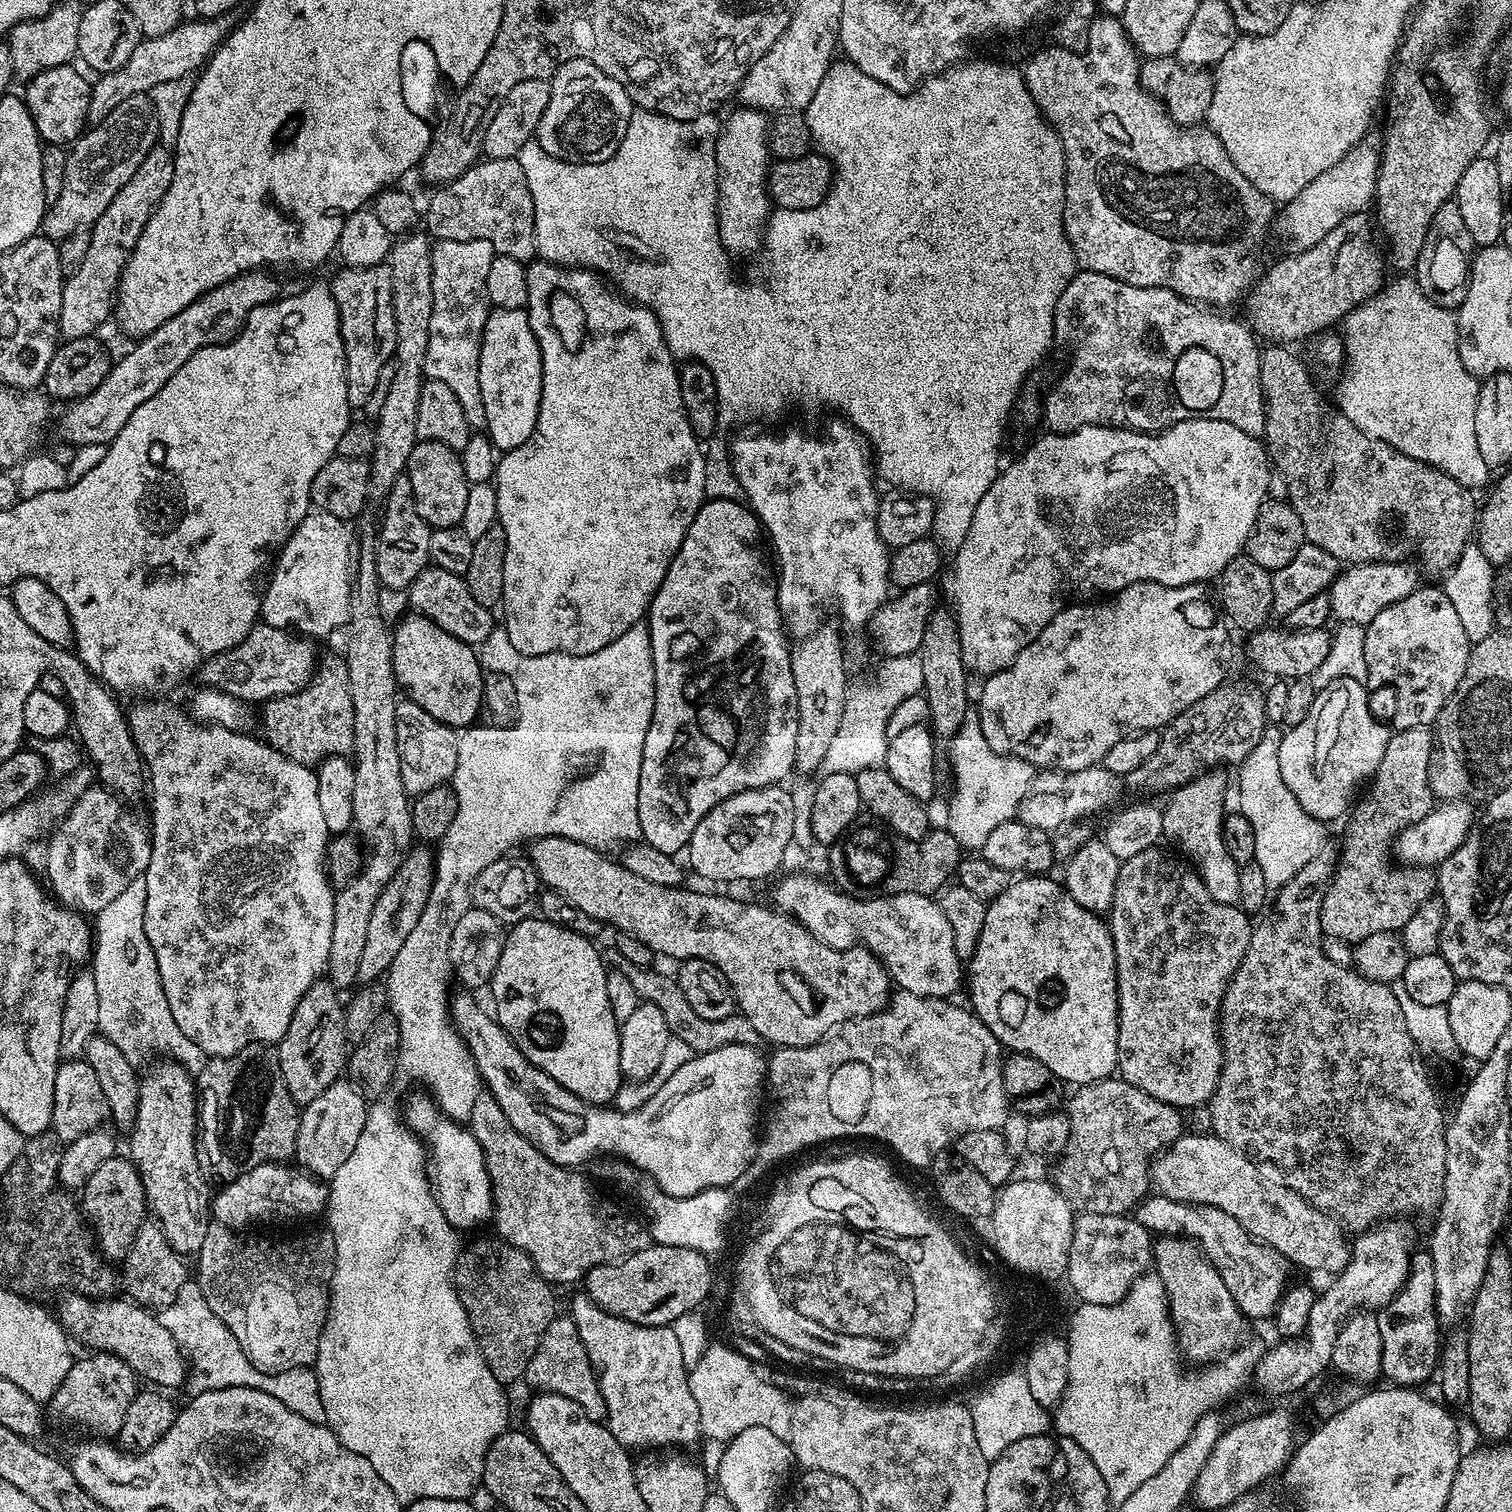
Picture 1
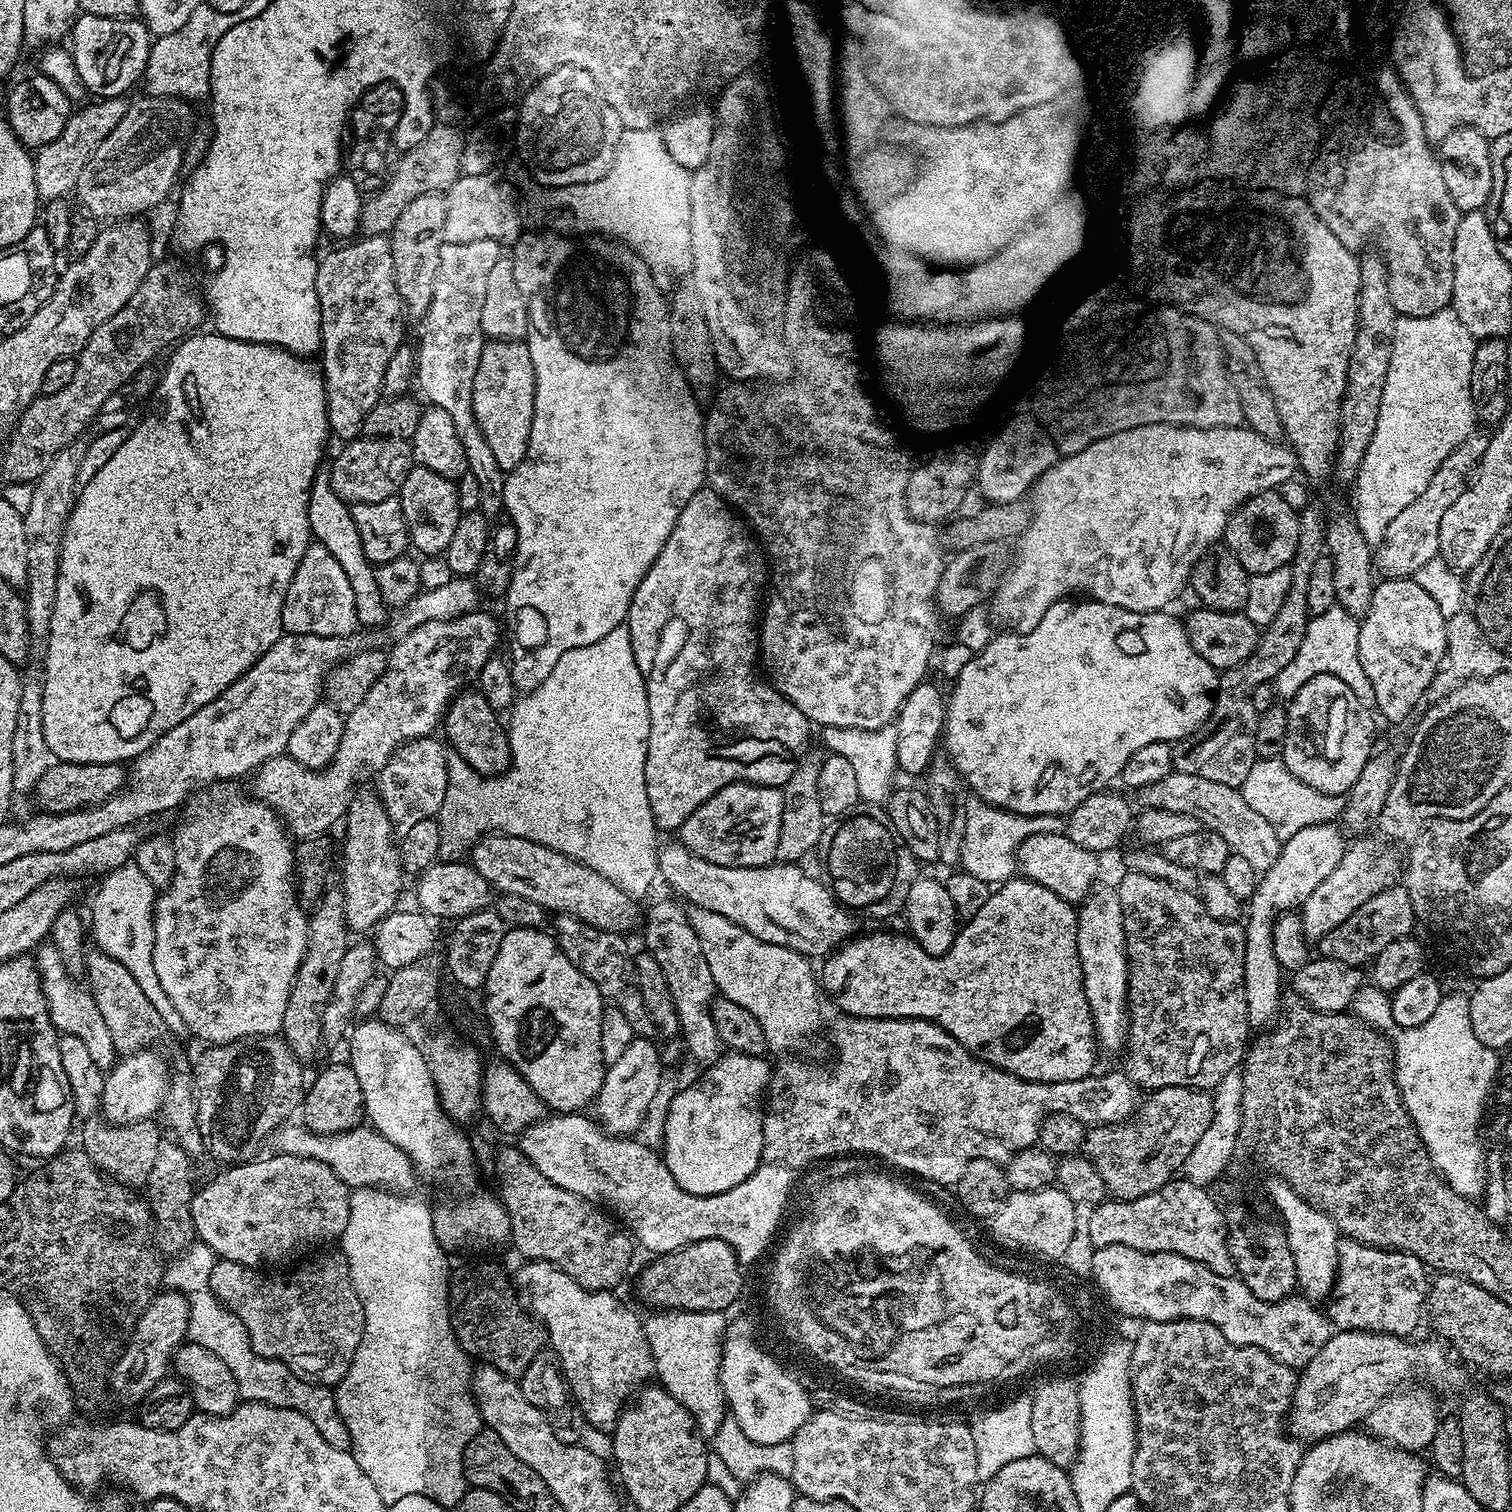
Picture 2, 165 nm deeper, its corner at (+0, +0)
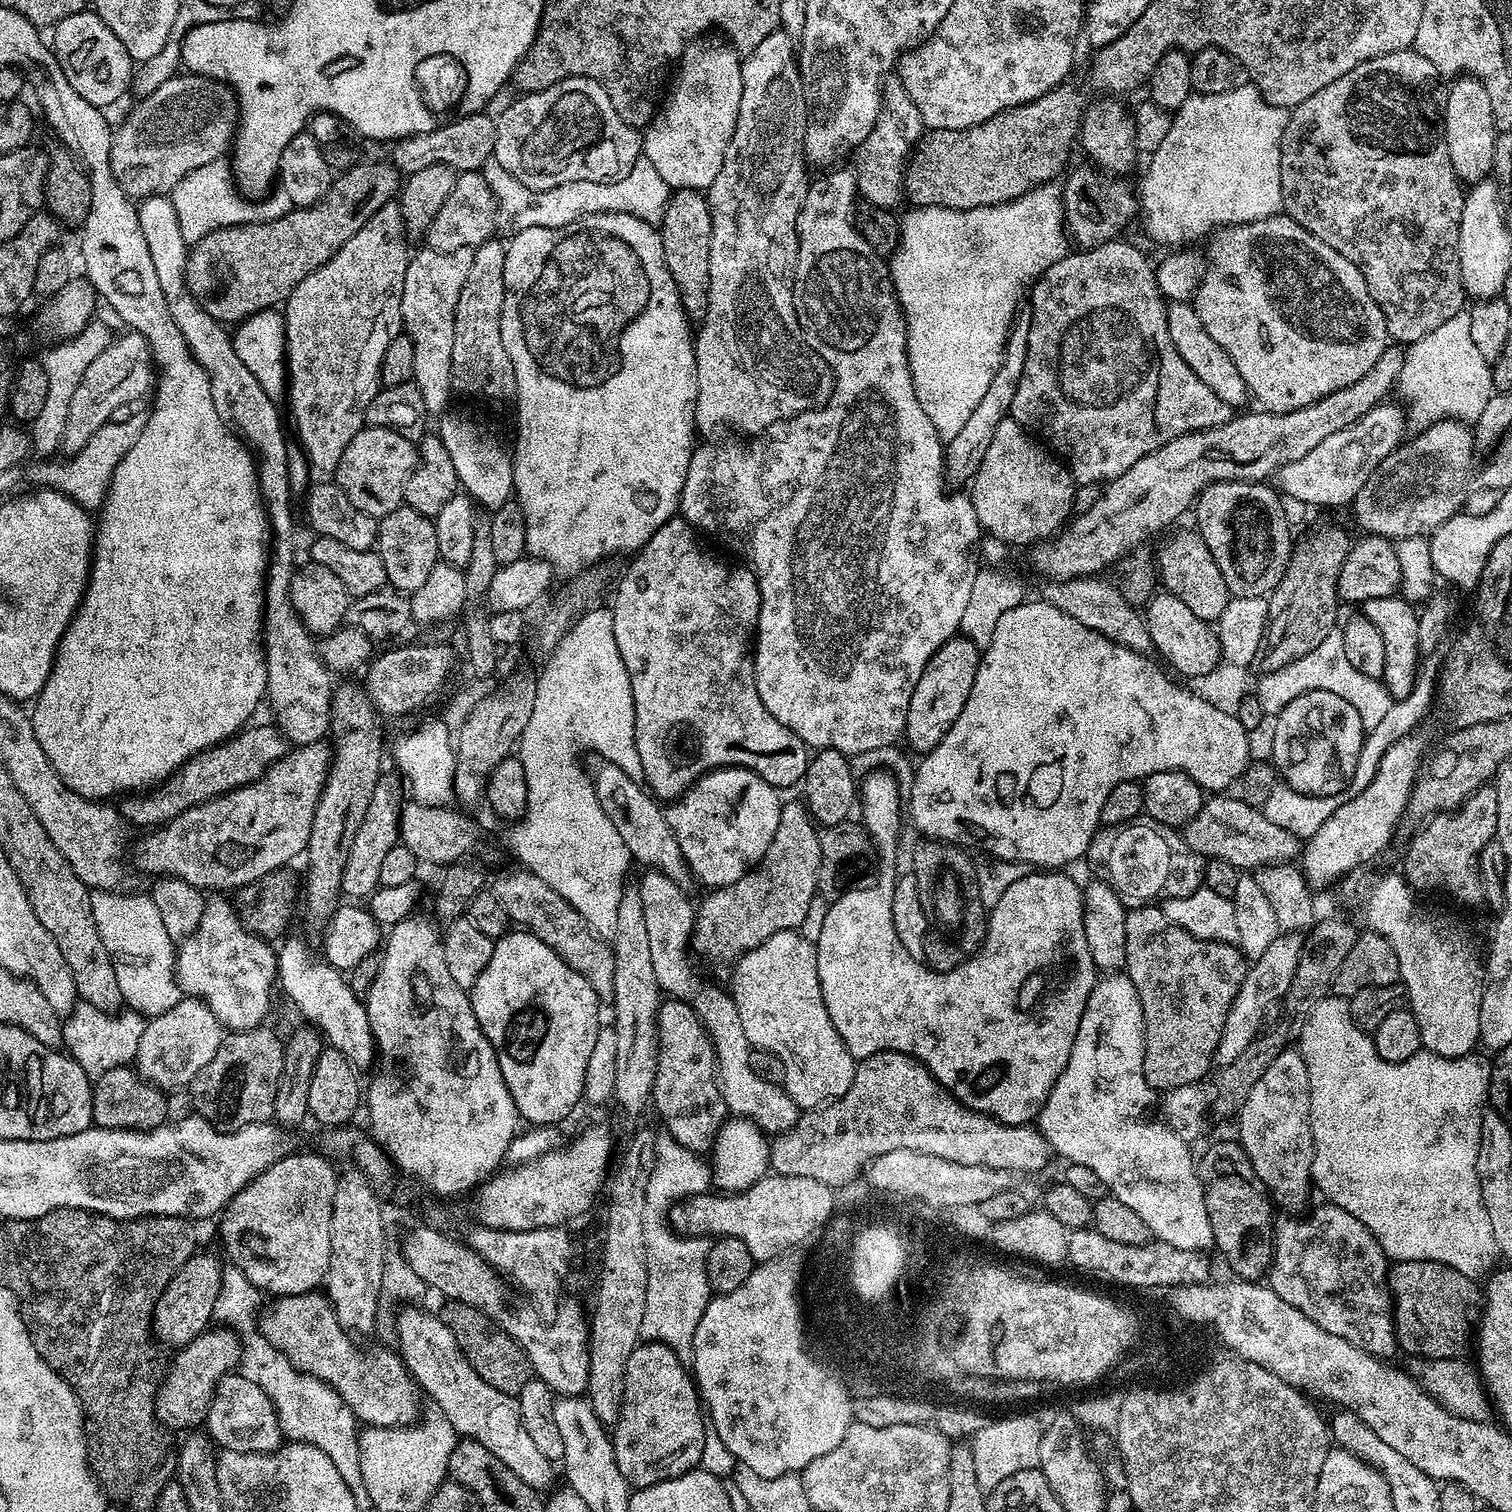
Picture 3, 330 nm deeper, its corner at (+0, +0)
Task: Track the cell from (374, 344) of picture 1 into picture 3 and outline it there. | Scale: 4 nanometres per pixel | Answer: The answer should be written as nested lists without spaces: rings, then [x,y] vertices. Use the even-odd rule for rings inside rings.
[[[389,202],[382,206],[318,270],[306,274],[302,282],[288,296],[282,308],[284,317],[284,333],[288,343],[286,363],[288,366],[288,395],[292,402],[292,420],[296,423],[296,436],[299,447],[304,449],[309,465],[320,472],[335,473],[338,462],[342,462],[342,454],[346,454],[346,446],[350,446],[350,438],[365,427],[366,406],[374,402],[380,393],[380,371],[382,358],[386,354],[386,346],[401,335],[404,319],[402,318],[402,286],[406,278],[406,266],[410,259],[408,252],[410,237],[399,203]]]

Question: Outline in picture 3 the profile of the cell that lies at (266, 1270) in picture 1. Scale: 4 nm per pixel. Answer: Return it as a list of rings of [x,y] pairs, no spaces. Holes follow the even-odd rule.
[[[323,1291],[297,1296],[278,1296],[258,1316],[261,1334],[286,1354],[295,1368],[326,1382],[350,1406],[357,1421],[375,1428],[403,1428],[417,1423],[421,1415],[421,1389],[404,1367],[404,1361],[388,1348],[359,1348],[348,1329],[340,1324]]]

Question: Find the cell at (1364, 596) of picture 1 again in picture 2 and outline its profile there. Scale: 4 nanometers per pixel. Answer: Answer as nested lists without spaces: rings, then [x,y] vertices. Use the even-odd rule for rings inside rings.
[[[1473,434],[1467,437],[1446,458],[1446,462],[1435,472],[1434,478],[1431,480],[1430,486],[1415,499],[1401,514],[1391,520],[1390,526],[1387,527],[1387,533],[1383,536],[1383,540],[1377,545],[1374,552],[1374,564],[1377,573],[1380,572],[1385,579],[1409,579],[1416,572],[1422,569],[1433,557],[1436,558],[1440,553],[1441,526],[1444,524],[1445,516],[1453,508],[1454,503],[1458,502],[1462,494],[1468,488],[1469,480],[1476,470],[1484,452],[1487,448],[1487,437]]]

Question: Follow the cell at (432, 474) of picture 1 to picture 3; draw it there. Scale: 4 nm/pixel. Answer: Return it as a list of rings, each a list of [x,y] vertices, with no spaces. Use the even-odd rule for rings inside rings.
[[[403,503],[390,514],[379,517],[376,548],[386,566],[388,584],[405,594],[411,594],[430,578],[430,570],[440,560],[438,534],[433,517],[424,516],[409,504]]]

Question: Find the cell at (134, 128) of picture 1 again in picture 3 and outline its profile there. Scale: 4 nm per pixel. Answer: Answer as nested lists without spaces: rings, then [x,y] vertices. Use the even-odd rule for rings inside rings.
[[[177,74],[158,86],[149,96],[143,97],[132,108],[132,113],[112,133],[110,166],[114,178],[127,196],[163,196],[171,193],[178,182],[208,162],[223,157],[236,138],[236,125],[240,123],[240,104],[227,84],[209,76]]]

